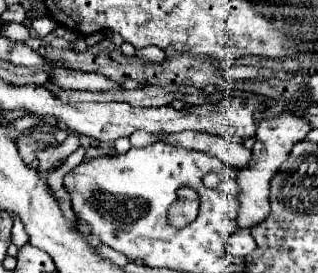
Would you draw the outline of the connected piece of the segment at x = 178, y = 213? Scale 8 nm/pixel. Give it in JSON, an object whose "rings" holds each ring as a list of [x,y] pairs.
{"rings":[[[191,187],[177,189],[177,201],[173,207],[169,207],[169,225],[173,227],[185,227],[189,225],[199,211],[199,195]]]}

